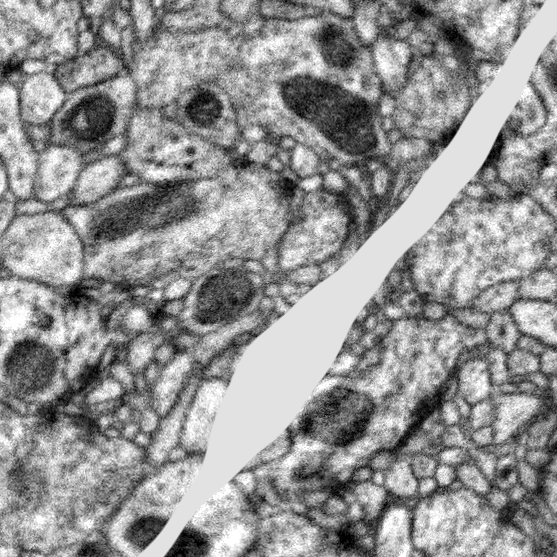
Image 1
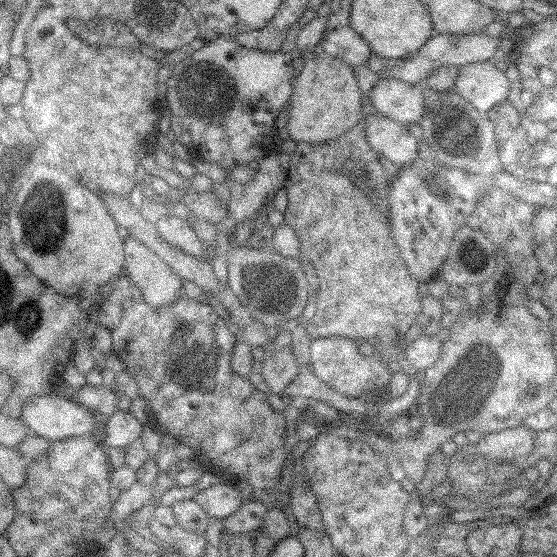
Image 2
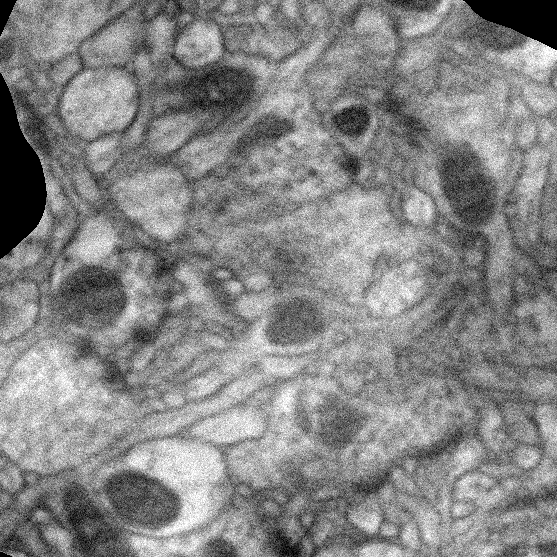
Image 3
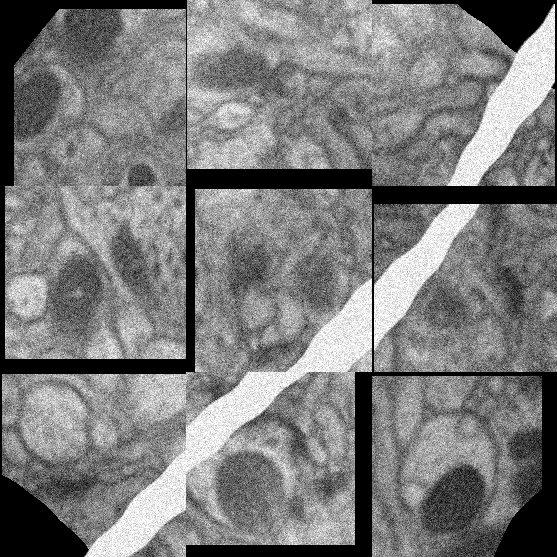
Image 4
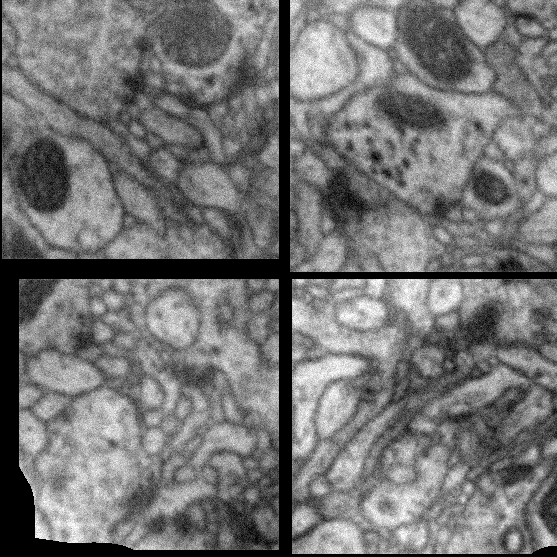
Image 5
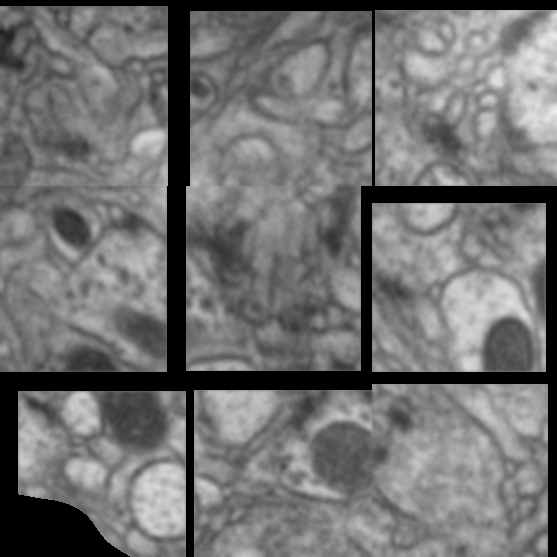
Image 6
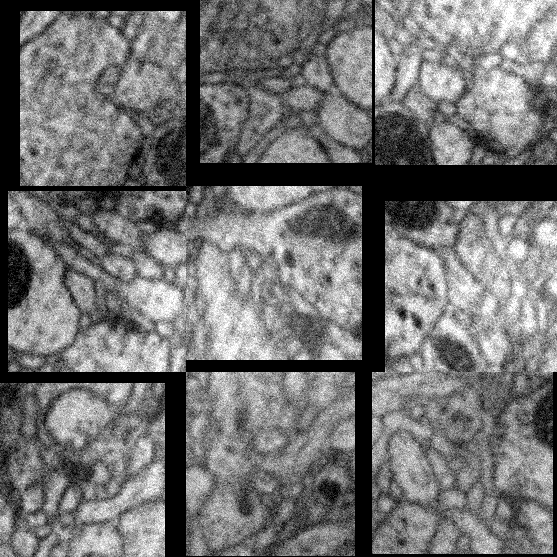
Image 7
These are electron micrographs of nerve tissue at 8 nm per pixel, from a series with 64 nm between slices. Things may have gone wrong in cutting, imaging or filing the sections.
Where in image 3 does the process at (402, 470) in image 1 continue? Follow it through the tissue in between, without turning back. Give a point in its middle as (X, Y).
(367, 518)

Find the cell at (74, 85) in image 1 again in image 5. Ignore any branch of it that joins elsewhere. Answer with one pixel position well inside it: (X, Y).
(509, 82)

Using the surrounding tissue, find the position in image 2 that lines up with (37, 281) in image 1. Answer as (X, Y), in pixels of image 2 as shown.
(293, 94)

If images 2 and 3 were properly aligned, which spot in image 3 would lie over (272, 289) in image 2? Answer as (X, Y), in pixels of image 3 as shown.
(298, 318)

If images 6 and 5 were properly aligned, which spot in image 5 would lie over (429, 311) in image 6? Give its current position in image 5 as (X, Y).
(128, 198)

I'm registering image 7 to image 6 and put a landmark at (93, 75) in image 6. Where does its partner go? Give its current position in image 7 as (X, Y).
(426, 492)

